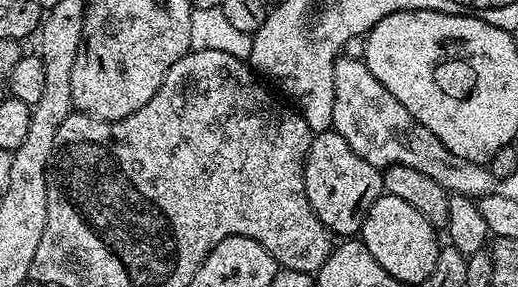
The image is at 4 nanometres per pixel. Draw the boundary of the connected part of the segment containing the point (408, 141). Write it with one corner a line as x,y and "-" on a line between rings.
343,54
334,62
334,101
332,102
332,128
338,132
364,162
380,170
393,168
395,164
420,170
428,174
432,182
451,194
477,198
495,191
496,181
489,167
474,164
452,154
428,126
416,122
388,90
376,78
366,65
365,59
353,60
349,54

